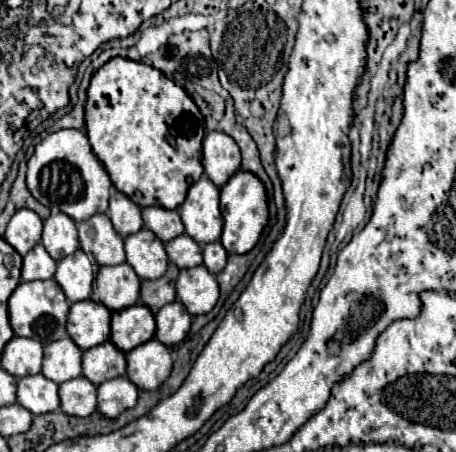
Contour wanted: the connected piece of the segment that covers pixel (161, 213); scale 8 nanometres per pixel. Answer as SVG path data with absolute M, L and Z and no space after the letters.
M161 206L143 208L145 228L149 228L161 242L169 242L185 232L185 226L181 224L181 216L177 212L179 210L167 210Z

